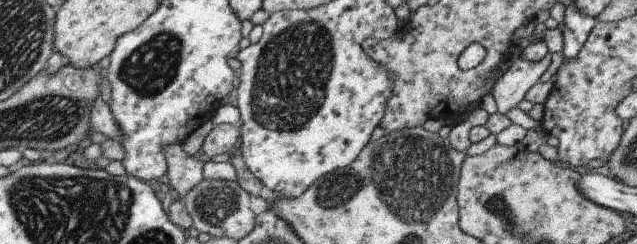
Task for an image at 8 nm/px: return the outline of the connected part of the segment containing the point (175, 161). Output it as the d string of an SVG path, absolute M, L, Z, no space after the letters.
M180 145L171 146L166 156L169 166L167 176L173 188L179 190L181 197L185 197L206 178L205 163L197 160L195 155L187 154Z

